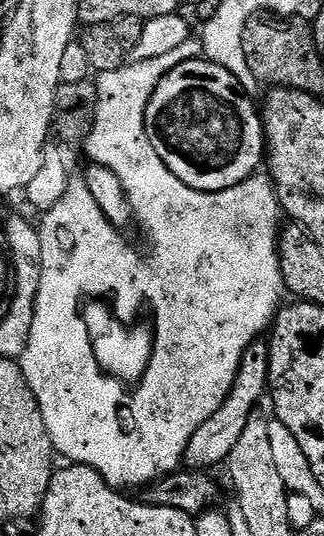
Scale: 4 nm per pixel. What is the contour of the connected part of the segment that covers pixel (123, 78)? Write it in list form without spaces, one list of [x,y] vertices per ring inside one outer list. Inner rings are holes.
[[[189,41],[172,50],[172,52],[164,54],[162,57],[153,57],[151,60],[142,60],[139,63],[127,62],[125,65],[111,71],[101,72],[97,76],[98,99],[96,95],[93,100],[94,124],[90,134],[85,136],[84,139],[86,151],[90,154],[89,162],[100,167],[107,167],[121,181],[122,189],[125,191],[128,200],[129,210],[132,215],[138,218],[138,223],[142,226],[142,231],[146,234],[147,241],[150,242],[150,256],[146,259],[146,257],[142,258],[138,254],[134,259],[134,300],[142,305],[146,303],[147,299],[150,302],[151,309],[154,310],[154,319],[152,315],[154,352],[150,355],[150,368],[146,370],[142,378],[144,386],[140,388],[138,399],[132,399],[132,403],[110,403],[110,383],[106,383],[106,379],[98,379],[98,367],[94,367],[94,359],[86,359],[86,353],[80,355],[78,349],[68,349],[68,354],[72,355],[70,357],[72,359],[72,369],[70,371],[50,371],[50,367],[48,367],[48,351],[29,351],[28,348],[25,348],[20,360],[22,375],[26,379],[27,386],[30,387],[30,392],[34,394],[34,399],[38,402],[38,411],[42,414],[42,421],[46,426],[51,448],[57,454],[59,451],[66,458],[66,461],[71,464],[92,468],[98,474],[99,479],[104,480],[105,483],[110,484],[115,489],[126,489],[122,487],[135,487],[135,489],[138,489],[150,483],[153,479],[158,479],[162,475],[169,475],[170,472],[179,470],[180,462],[183,460],[186,445],[192,437],[192,433],[196,433],[196,429],[200,429],[200,425],[204,425],[204,421],[208,421],[208,417],[220,407],[224,397],[230,392],[234,374],[240,363],[240,357],[244,355],[251,343],[261,336],[258,334],[265,327],[267,330],[273,324],[274,316],[278,314],[280,304],[283,302],[283,300],[281,301],[282,295],[284,296],[282,274],[278,268],[278,236],[280,234],[278,215],[280,216],[280,208],[278,195],[274,191],[274,185],[269,174],[247,174],[245,184],[230,188],[228,194],[225,191],[197,191],[188,185],[184,185],[184,181],[180,181],[180,177],[176,177],[169,171],[164,165],[164,161],[160,161],[160,157],[156,157],[156,149],[152,149],[152,141],[148,141],[146,110],[156,85],[169,71],[176,69],[176,65],[195,58],[199,51],[199,44]]]

